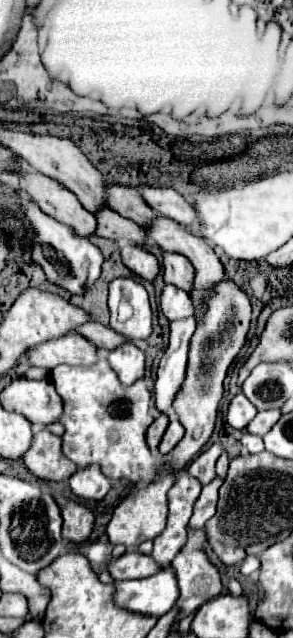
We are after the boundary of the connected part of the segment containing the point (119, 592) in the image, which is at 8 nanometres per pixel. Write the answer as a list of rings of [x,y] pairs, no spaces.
[[[162,568],[148,578],[116,582],[116,604],[140,614],[162,616],[174,608],[180,596],[176,572]]]

